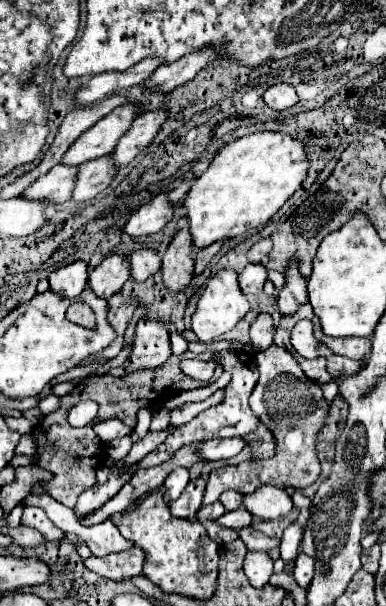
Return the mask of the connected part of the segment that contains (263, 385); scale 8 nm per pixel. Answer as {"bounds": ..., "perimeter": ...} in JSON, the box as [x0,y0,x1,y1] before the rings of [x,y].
{"bounds":[204,344,328,504],"perimeter":[[[276,344],[258,352],[256,362],[260,380],[250,396],[250,408],[260,418],[260,422],[274,432],[278,444],[276,454],[268,460],[244,460],[236,466],[222,466],[212,470],[206,484],[204,504],[214,504],[226,490],[252,494],[264,484],[278,488],[294,486],[298,490],[304,490],[312,486],[322,472],[316,454],[316,438],[324,426],[324,420],[328,418],[328,404],[322,396],[322,388],[316,386],[310,378],[304,378],[298,360]]]}

